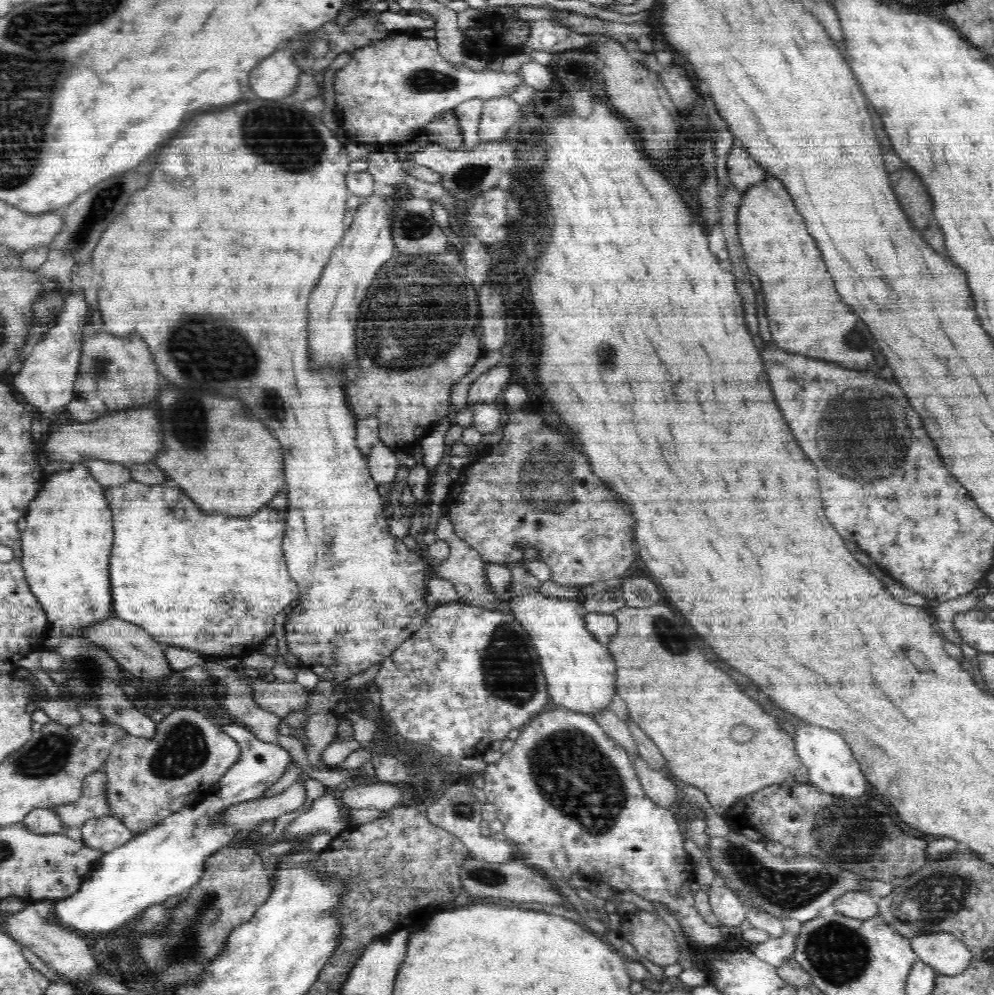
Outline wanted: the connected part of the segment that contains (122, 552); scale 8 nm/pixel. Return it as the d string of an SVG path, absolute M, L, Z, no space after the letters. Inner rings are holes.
M127 481L126 484L114 485L112 487L104 488L104 496L108 506L110 507L111 514L113 516L113 545L111 548L111 556L110 556L110 565L109 565L109 575L110 580L112 581L112 593L113 593L113 608L114 613L119 619L125 620L126 622L136 624L140 628L144 628L146 632L150 633L150 636L154 637L154 640L157 640L163 646L175 646L183 649L188 649L192 652L198 653L200 655L204 655L206 658L215 658L222 659L227 656L237 656L242 659L252 652L256 652L260 648L260 644L262 644L270 635L273 634L274 630L274 616L276 614L280 614L283 612L283 608L288 606L292 600L296 600L298 595L300 594L298 585L293 577L289 574L289 569L286 570L286 564L284 564L284 552L282 552L282 538L284 538L284 532L286 530L286 523L288 522L287 512L280 512L280 510L274 510L274 508L262 508L262 512L258 512L258 514L254 514L254 516L248 516L248 518L224 518L224 516L208 516L208 514L202 514L198 508L196 508L196 504L188 498L188 496L184 496L178 488L168 488L161 485L148 485L142 484L136 481Z

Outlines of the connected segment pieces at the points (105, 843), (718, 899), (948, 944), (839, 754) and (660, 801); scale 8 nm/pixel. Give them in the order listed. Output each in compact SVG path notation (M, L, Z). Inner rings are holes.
M112 814L87 820L81 830L82 842L93 848L101 849L104 853L118 848L119 845L126 844L131 838L137 836Z
M716 882L710 885L707 894L714 916L718 918L723 926L740 926L744 922L747 917L746 908L744 908L739 896L734 894L734 891Z
M948 932L922 934L910 939L914 954L939 974L954 976L978 958L961 940Z
M800 724L794 732L797 755L800 756L802 765L806 766L809 773L809 782L822 792L834 796L843 796L846 799L860 798L860 794L866 792L866 778L860 772L860 764L854 760L854 754L850 748L846 748L846 742L826 728Z
M640 755L632 757L632 762L637 768L638 781L641 782L649 799L666 809L675 810L679 799L675 784L653 770Z

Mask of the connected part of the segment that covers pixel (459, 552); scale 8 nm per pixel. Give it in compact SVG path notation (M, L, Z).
M447 508L444 516L441 515L438 520L436 534L438 539L442 539L450 545L450 554L446 560L430 565L429 576L443 578L452 582L457 592L458 602L495 609L496 604L499 603L499 597L496 597L496 593L492 592L490 585L486 585L484 569L487 565L480 554L478 554L478 551L475 551L469 544L466 544L464 540L455 534L452 521L448 518Z

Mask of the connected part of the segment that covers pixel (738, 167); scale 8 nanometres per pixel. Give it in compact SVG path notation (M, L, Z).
M735 143L727 158L727 171L731 186L743 193L766 179L764 169L748 154L747 149Z

